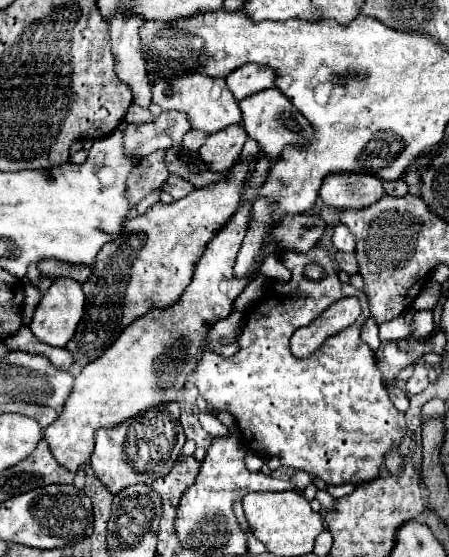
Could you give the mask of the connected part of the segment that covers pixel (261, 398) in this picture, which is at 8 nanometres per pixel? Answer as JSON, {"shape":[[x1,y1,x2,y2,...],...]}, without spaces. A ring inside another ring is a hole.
{"shape":[[314,245,308,253,284,251,280,253,280,261,286,269,290,269,292,279,288,283,272,282,268,293,244,315,240,323,240,333,236,335,238,353,224,357,214,353,214,349,206,347,202,351,200,363,196,367,196,385,200,395,214,411,228,411,240,429,242,445,262,457,280,457,280,463,294,469,304,469,314,477,320,477,326,485,342,485,342,483,362,483,378,477,378,469,382,465,384,453,390,447,398,447,402,437,406,435,404,415,394,407,388,397,388,389,382,383,374,351,360,339,360,329,370,317,366,293,354,289,350,283,342,283,334,271,332,259,322,249,322,245],[308,263,320,263,326,271,322,281,308,281,304,277,304,267],[342,297,358,297,362,305,362,313,354,325,344,329,344,337,328,337,324,345,310,355,308,359,294,359,290,355,288,343,296,329,312,323,326,307]]}

